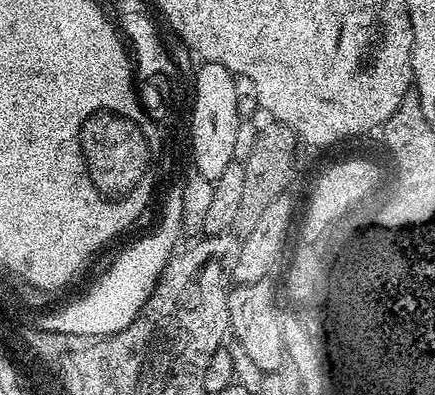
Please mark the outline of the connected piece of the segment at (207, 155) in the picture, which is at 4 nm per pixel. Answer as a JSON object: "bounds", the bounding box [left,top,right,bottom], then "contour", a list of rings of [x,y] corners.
{"bounds":[192,64,240,176],"contour":[[[219,64],[197,65],[192,79],[198,83],[198,104],[194,118],[194,144],[197,144],[197,160],[206,176],[224,174],[230,164],[235,163],[236,132],[240,117],[236,108],[234,73]]]}

